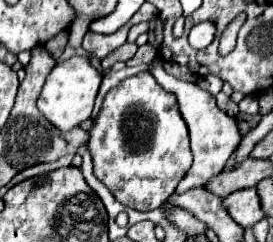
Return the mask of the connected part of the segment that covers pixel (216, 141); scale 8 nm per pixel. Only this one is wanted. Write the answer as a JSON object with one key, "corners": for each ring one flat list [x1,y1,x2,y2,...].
{"corners":[[160,63,154,69,150,69,150,73,156,77,156,81,166,91,172,91,178,97,180,113,188,125,188,131,190,131,190,147,194,153,194,163,188,169,188,173,184,175,184,179,178,183,178,193,194,189,194,187,204,187,212,177,216,177,220,173,220,169,224,169,226,161,232,157,232,153,240,145,242,133,238,129,238,121,218,107,214,96,202,90,195,83,168,75]]}

